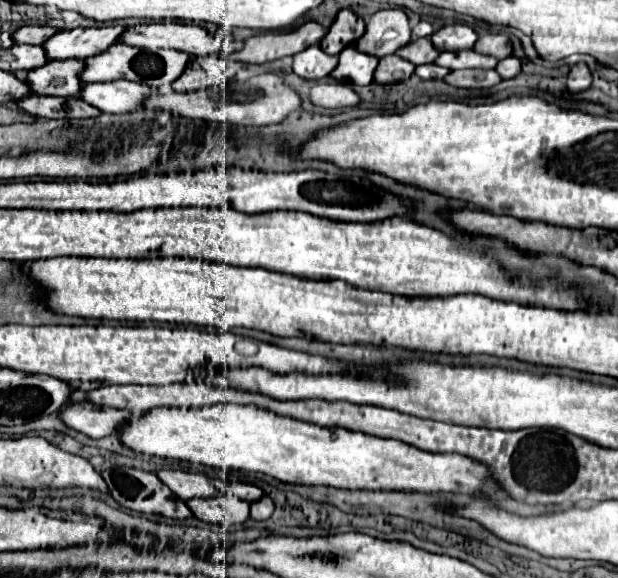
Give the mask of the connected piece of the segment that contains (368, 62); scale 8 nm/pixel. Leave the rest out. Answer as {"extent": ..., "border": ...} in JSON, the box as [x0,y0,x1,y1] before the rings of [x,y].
{"extent":[330,46,378,86],"border":[[[354,46],[344,48],[344,52],[338,54],[340,62],[330,74],[338,82],[350,82],[350,84],[360,84],[366,86],[374,78],[374,70],[378,66],[376,56],[364,56],[362,52],[356,52]]]}

